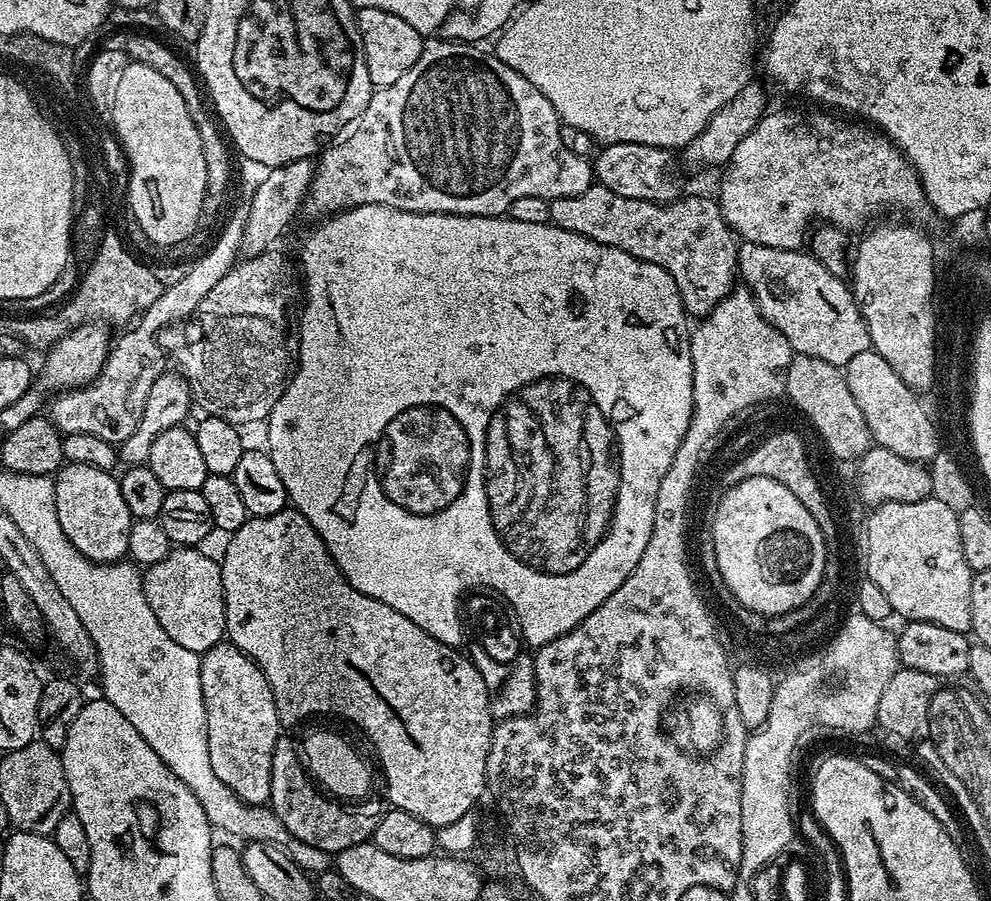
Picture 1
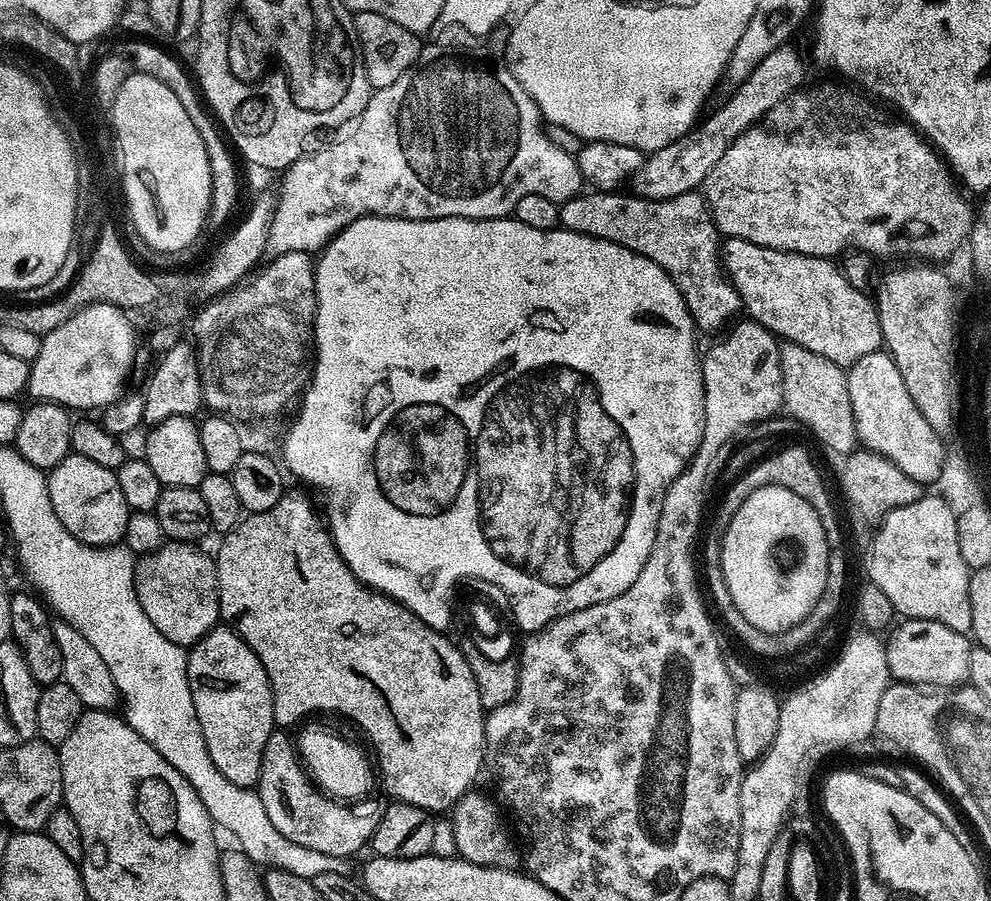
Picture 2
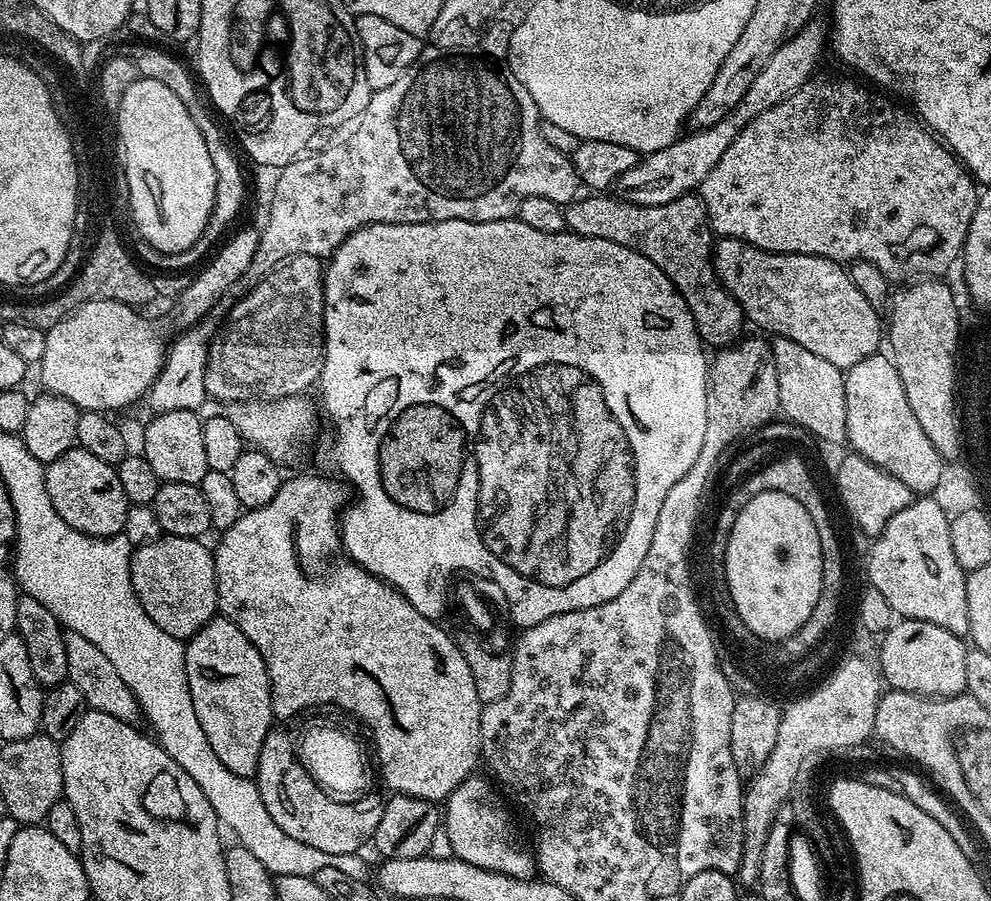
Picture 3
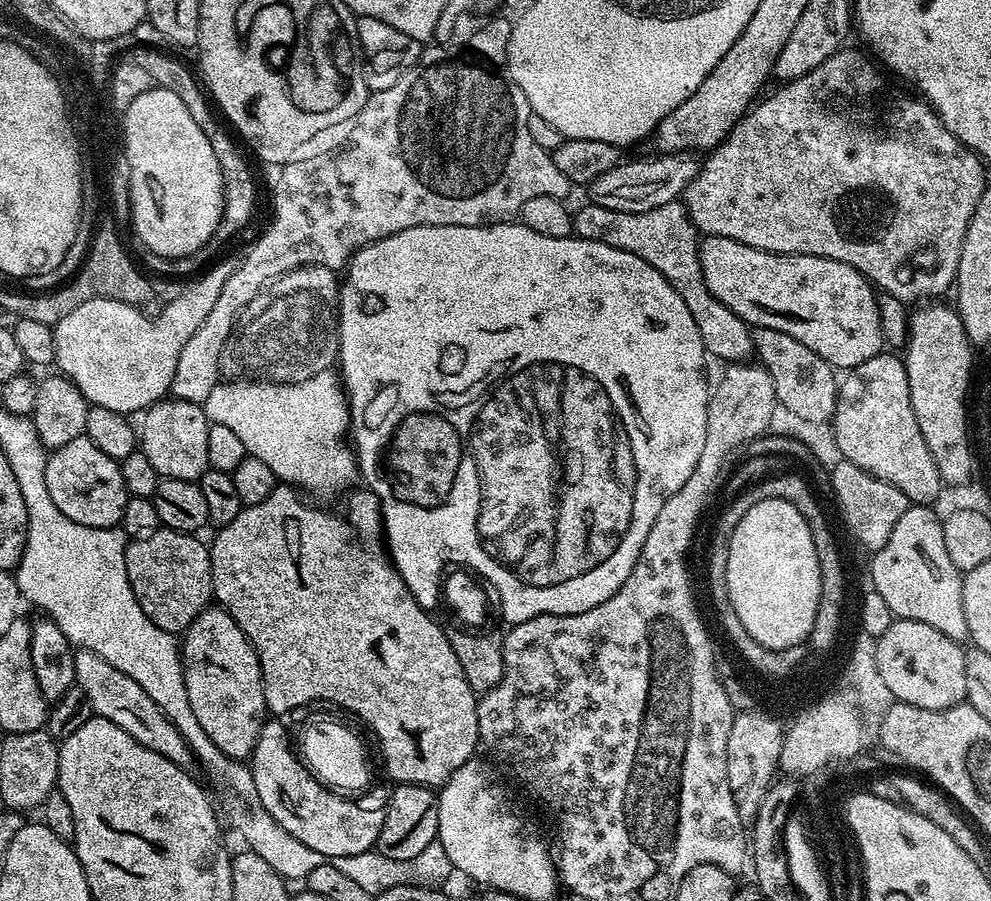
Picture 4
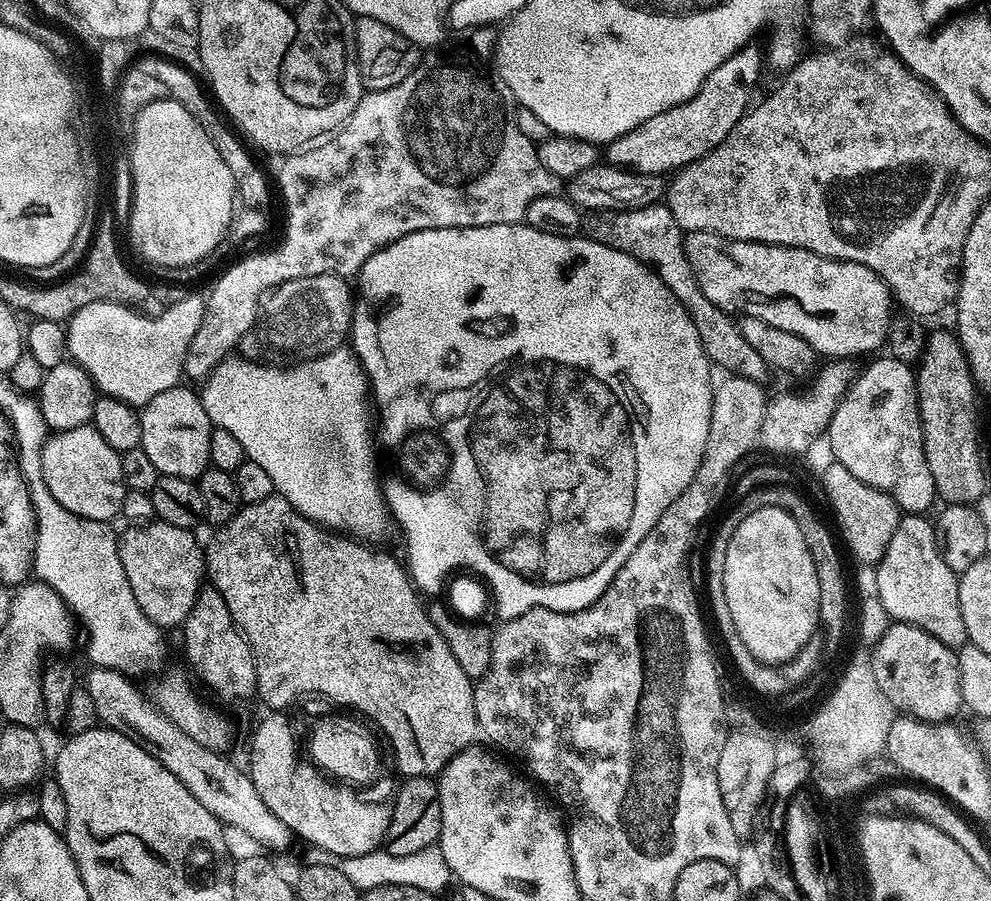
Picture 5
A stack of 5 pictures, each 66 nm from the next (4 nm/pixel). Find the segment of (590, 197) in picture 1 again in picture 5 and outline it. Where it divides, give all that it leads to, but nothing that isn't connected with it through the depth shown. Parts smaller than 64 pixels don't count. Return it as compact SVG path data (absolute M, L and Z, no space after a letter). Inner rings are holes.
M667 203L651 204L638 210L598 210L589 211L582 220L582 232L585 237L602 246L610 246L610 250L622 250L622 254L630 254L638 262L647 264L656 271L658 278L670 286L670 290L686 306L692 320L710 322L710 330L724 328L724 336L710 336L712 340L720 338L720 360L734 360L737 357L755 355L754 346L746 342L740 332L739 323L729 313L723 312L706 294L702 294L702 286L694 278L694 270L690 270L690 258L684 245L685 231L674 220L674 214L668 209Z

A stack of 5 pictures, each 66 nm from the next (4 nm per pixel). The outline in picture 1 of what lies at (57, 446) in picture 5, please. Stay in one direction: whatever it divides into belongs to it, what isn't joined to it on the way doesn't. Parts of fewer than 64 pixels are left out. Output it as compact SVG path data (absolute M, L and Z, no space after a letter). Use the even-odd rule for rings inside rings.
M65 463L60 471L55 473L52 497L56 499L56 517L58 526L62 526L62 534L86 559L97 564L111 564L128 556L127 542L133 523L130 506L122 499L119 479L111 471L98 469L92 465Z

